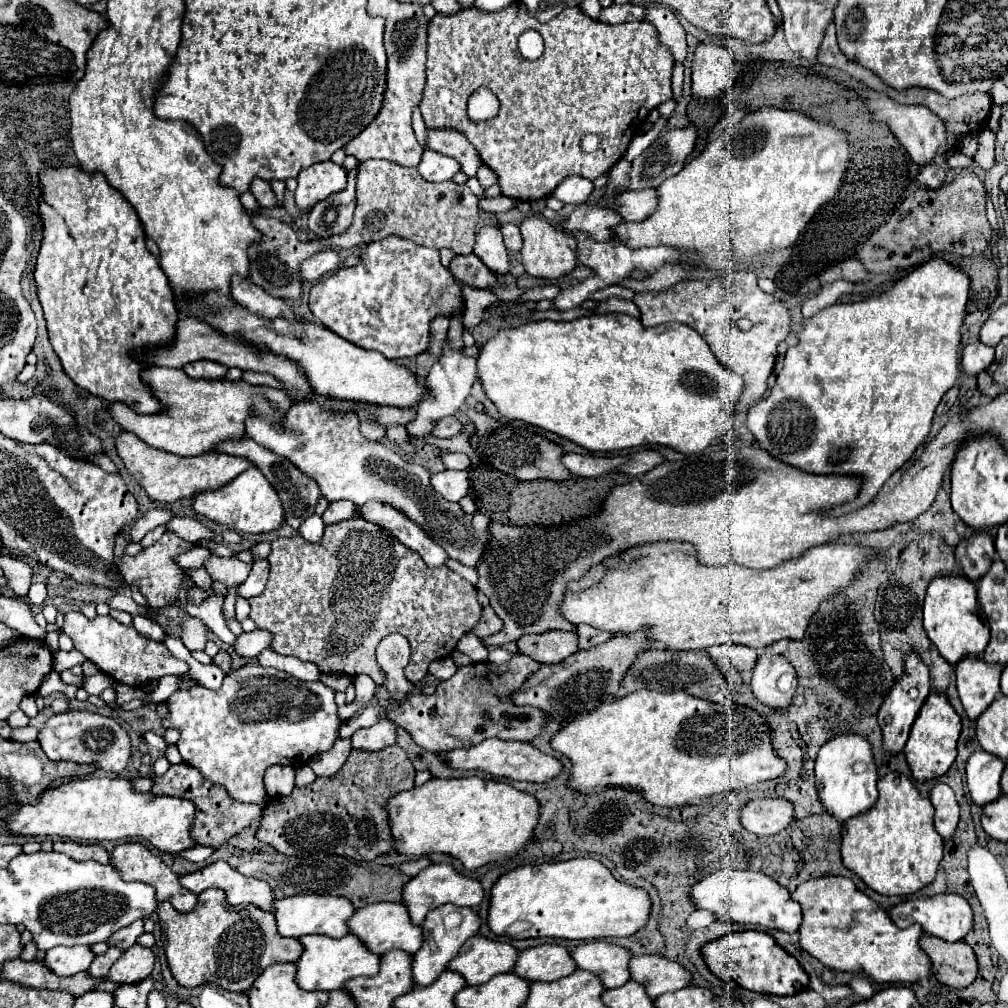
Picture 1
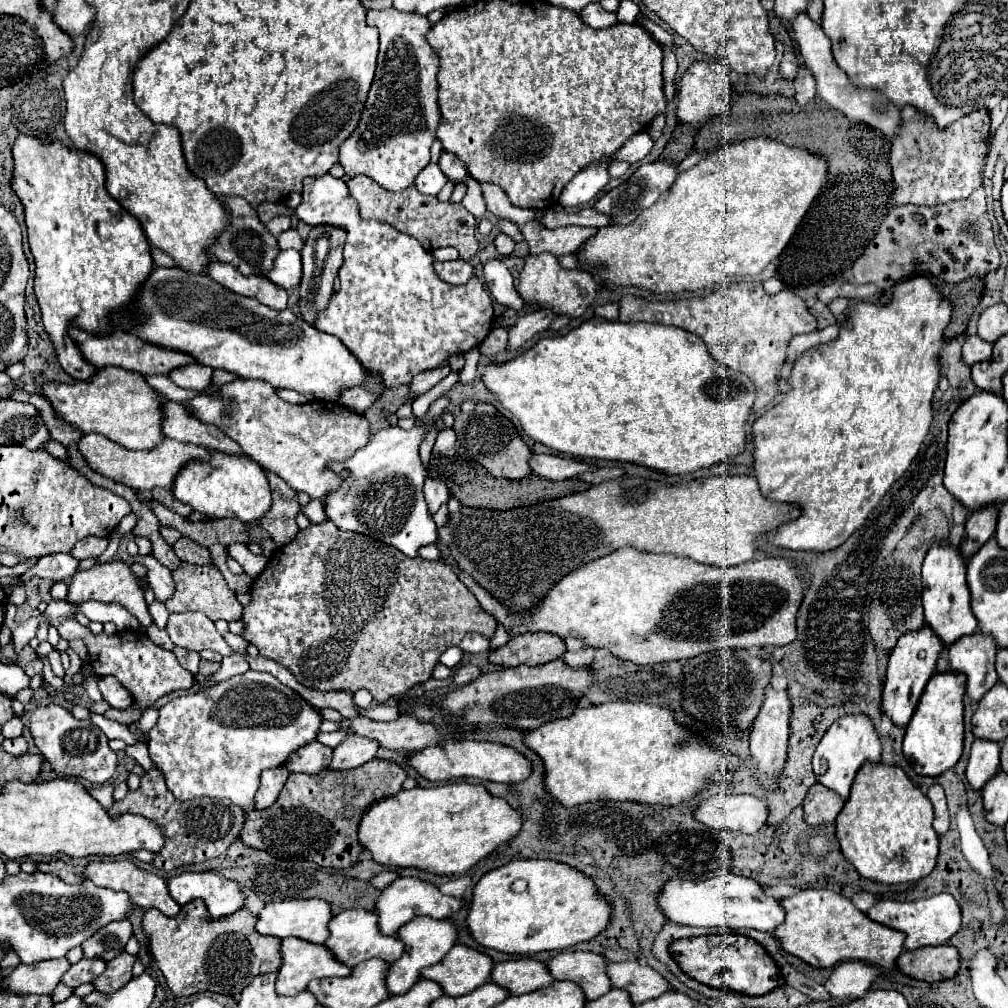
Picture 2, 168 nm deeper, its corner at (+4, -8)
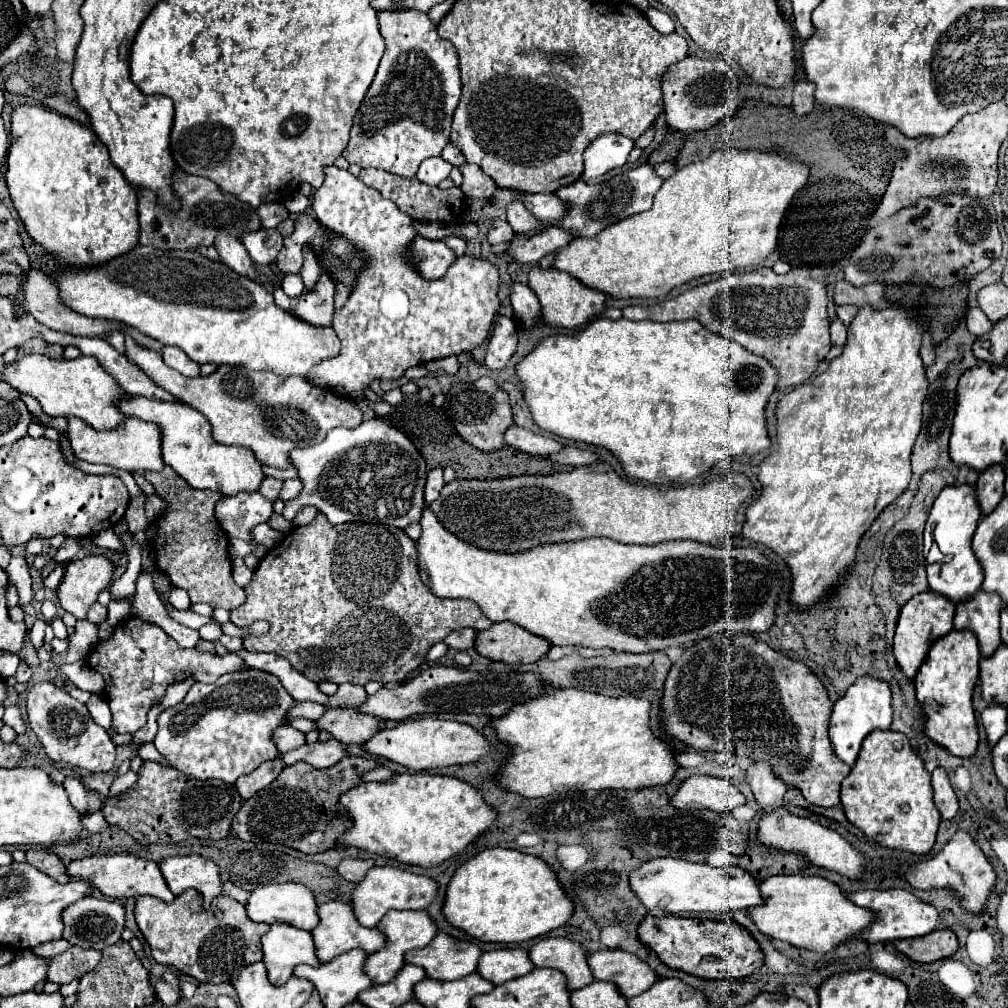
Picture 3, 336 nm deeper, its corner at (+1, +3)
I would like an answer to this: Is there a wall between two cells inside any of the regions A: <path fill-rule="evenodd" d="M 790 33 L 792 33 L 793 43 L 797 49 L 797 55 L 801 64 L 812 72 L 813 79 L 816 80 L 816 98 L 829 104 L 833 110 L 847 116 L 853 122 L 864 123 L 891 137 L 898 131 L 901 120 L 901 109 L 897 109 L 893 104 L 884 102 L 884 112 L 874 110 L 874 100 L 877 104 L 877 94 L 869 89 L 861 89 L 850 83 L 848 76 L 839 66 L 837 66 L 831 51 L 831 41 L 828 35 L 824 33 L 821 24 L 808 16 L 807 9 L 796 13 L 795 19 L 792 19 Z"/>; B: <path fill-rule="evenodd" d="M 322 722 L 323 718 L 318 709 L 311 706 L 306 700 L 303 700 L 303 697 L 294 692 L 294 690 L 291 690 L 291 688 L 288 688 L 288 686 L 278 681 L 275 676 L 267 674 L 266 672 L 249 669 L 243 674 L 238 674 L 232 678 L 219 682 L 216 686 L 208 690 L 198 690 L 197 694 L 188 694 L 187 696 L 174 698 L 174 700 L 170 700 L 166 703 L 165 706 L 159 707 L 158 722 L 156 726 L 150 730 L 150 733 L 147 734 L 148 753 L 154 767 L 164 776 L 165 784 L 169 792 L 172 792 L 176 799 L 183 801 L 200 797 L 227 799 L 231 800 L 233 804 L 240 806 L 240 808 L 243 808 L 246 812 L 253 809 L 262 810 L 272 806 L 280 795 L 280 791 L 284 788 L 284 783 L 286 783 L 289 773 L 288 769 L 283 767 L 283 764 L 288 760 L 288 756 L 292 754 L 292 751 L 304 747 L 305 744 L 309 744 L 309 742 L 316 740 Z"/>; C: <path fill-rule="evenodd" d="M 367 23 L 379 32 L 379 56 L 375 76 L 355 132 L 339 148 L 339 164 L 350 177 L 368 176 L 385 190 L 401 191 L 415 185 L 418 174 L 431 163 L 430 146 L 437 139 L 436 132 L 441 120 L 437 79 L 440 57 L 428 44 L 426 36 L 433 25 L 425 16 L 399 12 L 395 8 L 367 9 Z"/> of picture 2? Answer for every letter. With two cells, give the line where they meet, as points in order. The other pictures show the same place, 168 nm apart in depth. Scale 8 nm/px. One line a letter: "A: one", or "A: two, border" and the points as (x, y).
A: one
B: two, border (282, 766), (267, 767), (259, 775), (259, 783), (252, 794), (251, 802), (253, 808)
C: one

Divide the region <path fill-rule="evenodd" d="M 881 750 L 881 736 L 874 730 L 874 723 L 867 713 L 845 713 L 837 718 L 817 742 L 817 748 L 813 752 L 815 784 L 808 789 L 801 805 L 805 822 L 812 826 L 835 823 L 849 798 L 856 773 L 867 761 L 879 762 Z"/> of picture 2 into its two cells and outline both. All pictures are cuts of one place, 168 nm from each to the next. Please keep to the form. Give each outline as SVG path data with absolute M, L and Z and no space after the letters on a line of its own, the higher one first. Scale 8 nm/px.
M845 713L837 718L824 736L817 742L813 752L813 771L815 781L837 792L842 798L849 798L856 773L867 761L879 762L882 750L881 736L874 730L874 723L867 713Z
M815 781L815 784L808 789L804 801L802 801L803 818L806 823L812 826L835 823L836 817L842 811L845 802L846 799L837 792Z

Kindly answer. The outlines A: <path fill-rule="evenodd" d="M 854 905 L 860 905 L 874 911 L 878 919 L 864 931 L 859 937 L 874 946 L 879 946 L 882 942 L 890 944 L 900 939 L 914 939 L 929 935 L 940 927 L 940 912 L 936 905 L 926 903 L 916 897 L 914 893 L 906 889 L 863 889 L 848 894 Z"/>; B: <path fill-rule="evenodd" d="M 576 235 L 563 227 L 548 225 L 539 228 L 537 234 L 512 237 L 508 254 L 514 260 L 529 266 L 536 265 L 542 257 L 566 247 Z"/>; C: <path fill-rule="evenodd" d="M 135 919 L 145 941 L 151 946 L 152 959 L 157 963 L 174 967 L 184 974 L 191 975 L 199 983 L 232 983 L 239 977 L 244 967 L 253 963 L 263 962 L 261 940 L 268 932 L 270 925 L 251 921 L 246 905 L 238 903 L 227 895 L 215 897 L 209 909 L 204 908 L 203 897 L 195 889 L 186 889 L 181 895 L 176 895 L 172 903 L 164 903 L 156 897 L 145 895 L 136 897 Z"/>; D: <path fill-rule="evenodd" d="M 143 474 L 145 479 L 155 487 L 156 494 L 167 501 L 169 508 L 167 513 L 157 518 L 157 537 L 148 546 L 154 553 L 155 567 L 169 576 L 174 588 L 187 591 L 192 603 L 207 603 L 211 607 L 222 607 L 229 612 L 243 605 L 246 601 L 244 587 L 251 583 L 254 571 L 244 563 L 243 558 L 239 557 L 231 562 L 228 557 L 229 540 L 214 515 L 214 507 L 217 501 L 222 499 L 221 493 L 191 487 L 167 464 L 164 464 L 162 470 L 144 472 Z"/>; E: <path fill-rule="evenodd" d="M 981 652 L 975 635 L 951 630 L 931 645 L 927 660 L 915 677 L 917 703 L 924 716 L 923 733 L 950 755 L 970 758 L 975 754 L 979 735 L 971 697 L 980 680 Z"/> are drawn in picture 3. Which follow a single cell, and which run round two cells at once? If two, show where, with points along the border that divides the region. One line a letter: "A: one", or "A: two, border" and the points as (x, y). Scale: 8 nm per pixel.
A: one
B: one
C: one
D: two, border (232, 562), (231, 576), (243, 588)
E: one

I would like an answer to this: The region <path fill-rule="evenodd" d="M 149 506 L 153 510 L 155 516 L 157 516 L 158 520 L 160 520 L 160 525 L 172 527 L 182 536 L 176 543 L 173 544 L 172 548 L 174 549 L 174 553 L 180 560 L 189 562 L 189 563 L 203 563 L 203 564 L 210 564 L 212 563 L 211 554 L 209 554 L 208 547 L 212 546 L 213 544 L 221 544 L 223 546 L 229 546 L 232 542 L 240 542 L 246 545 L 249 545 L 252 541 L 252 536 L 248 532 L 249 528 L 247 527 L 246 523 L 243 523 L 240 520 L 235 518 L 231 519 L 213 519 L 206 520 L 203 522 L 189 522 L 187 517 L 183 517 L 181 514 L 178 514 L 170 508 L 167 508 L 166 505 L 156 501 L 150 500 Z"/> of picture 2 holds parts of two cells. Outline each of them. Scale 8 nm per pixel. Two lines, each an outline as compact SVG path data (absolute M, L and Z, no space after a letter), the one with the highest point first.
M150 500L149 506L153 510L155 516L160 520L160 525L172 527L182 536L191 538L200 546L208 547L213 544L221 544L229 546L232 542L240 542L249 545L252 541L252 536L248 532L249 528L246 523L235 518L231 519L213 519L203 522L189 522L187 517L183 517L166 505Z
M180 538L180 540L173 544L172 548L176 556L182 561L203 564L213 562L209 550L205 546L200 546L200 544L194 542L191 538Z

